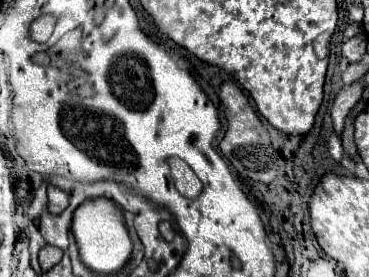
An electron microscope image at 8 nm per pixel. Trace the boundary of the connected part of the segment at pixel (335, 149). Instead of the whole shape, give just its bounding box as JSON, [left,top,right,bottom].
[329,134,343,164]

